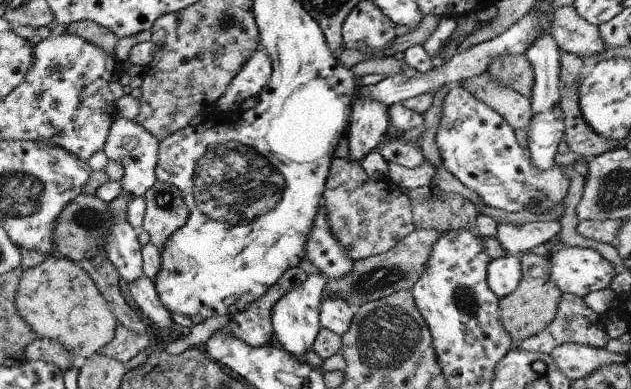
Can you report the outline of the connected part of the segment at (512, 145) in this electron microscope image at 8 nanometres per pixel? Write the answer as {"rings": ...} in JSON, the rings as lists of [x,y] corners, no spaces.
{"rings":[[[452,85],[443,102],[439,103],[439,126],[435,135],[435,147],[439,150],[441,164],[465,187],[473,190],[485,206],[502,209],[505,212],[517,212],[528,209],[531,202],[538,203],[537,213],[545,213],[559,203],[567,194],[569,179],[563,175],[561,167],[554,164],[546,171],[538,171],[531,163],[528,150],[517,145],[514,130],[508,127],[493,109],[478,101],[466,88]]]}

